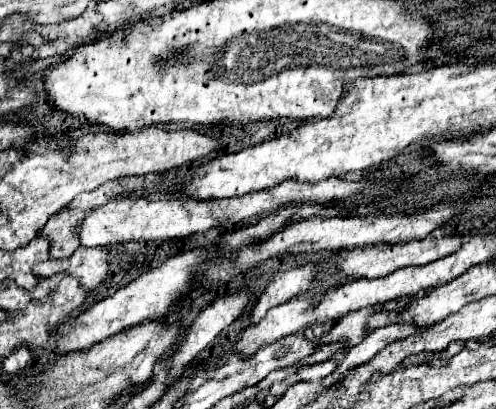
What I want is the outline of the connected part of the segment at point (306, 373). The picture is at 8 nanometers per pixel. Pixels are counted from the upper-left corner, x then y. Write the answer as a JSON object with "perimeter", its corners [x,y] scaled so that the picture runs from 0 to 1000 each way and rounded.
{"perimeter":[[[657,883],[657,888],[641,888],[641,892],[621,892],[621,897],[605,897],[593,917],[585,917],[577,932],[581,941],[597,936],[597,932],[641,932],[657,917],[665,917],[677,902],[681,883]]]}

